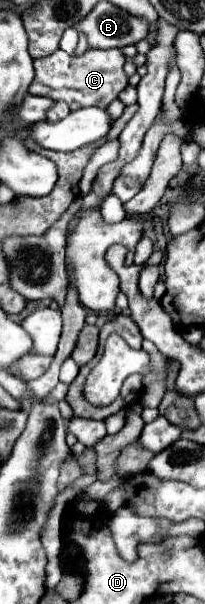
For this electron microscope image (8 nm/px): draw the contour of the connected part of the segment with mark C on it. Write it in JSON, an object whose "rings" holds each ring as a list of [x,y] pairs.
{"rings":[[[91,48],[85,54],[75,56],[75,58],[65,54],[63,50],[57,50],[55,54],[51,54],[47,58],[33,60],[35,78],[29,86],[29,94],[63,100],[69,104],[71,110],[87,108],[87,106],[107,108],[119,96],[119,92],[127,86],[123,62],[125,62],[125,56],[117,48],[109,48],[109,50]]]}

